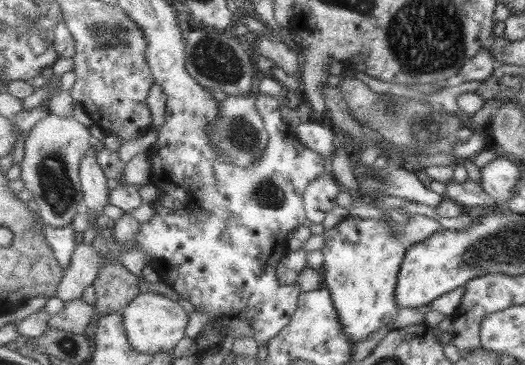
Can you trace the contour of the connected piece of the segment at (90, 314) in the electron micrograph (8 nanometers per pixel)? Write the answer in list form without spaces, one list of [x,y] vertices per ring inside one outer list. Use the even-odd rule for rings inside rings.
[[[83,299],[76,300],[75,302],[66,302],[67,310],[61,315],[53,317],[49,321],[49,325],[55,329],[59,327],[61,330],[74,331],[75,333],[85,335],[89,325],[93,323],[97,311],[95,311],[95,305],[89,305],[87,301]]]

